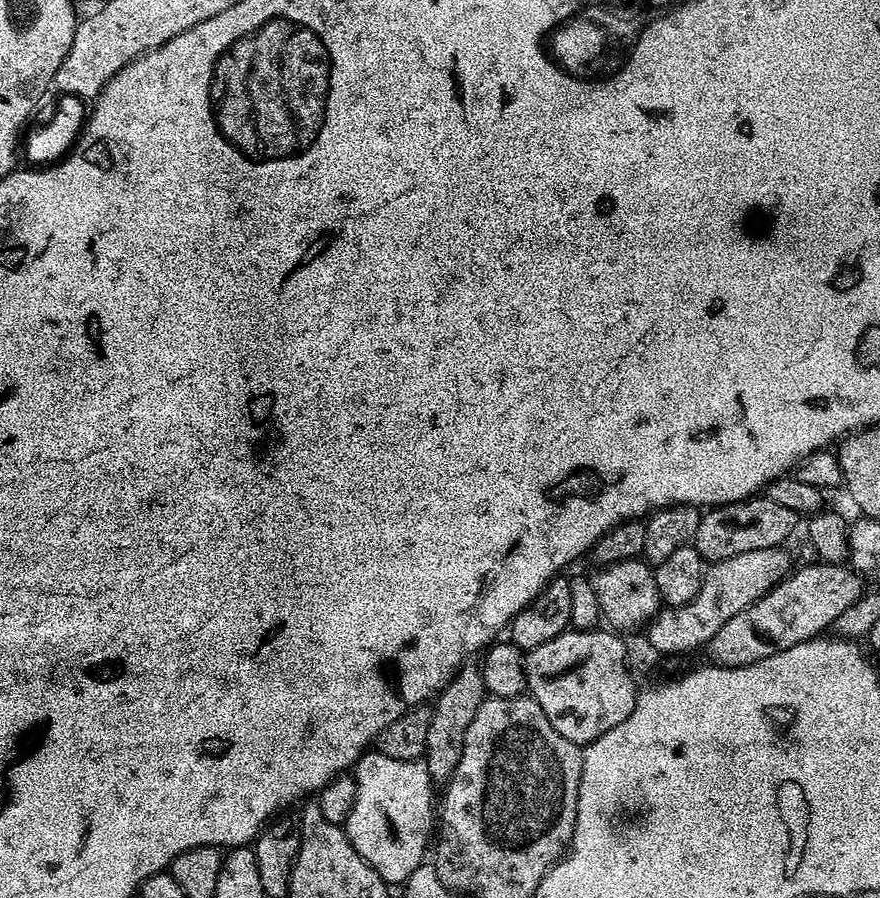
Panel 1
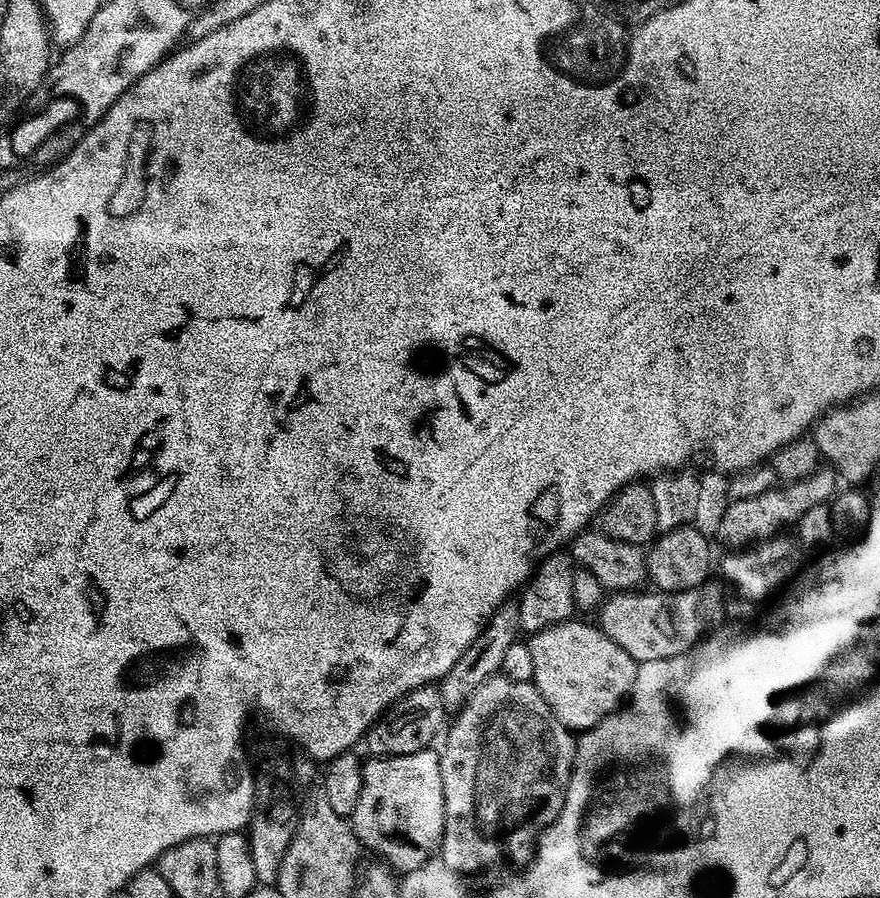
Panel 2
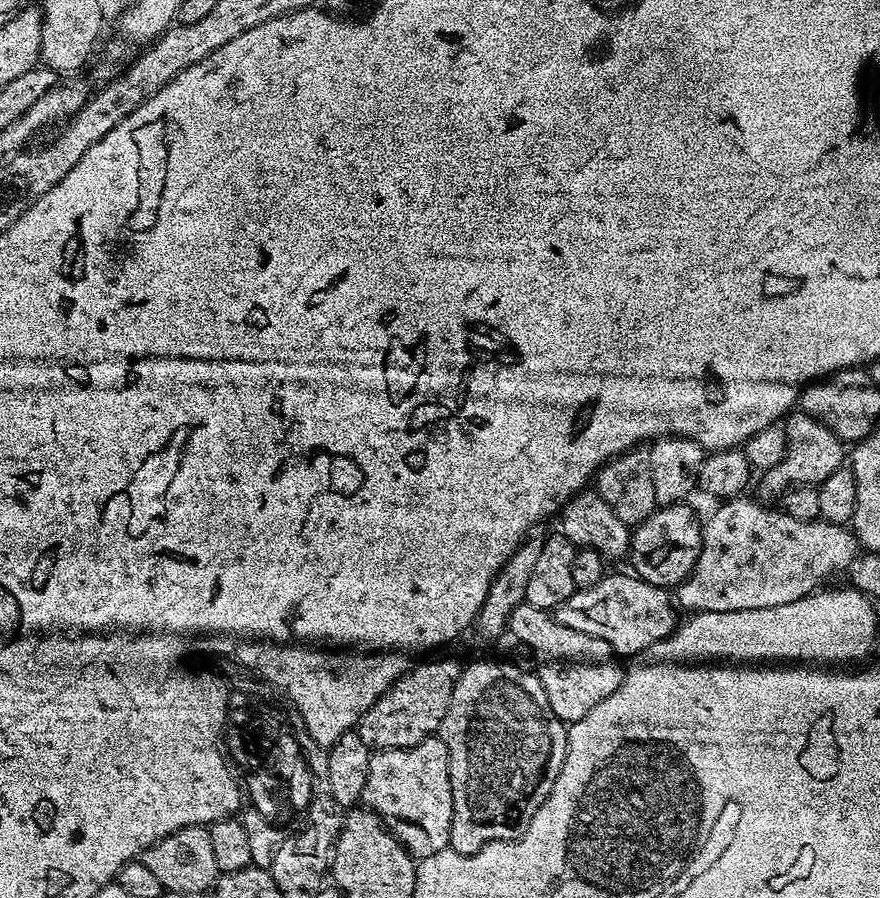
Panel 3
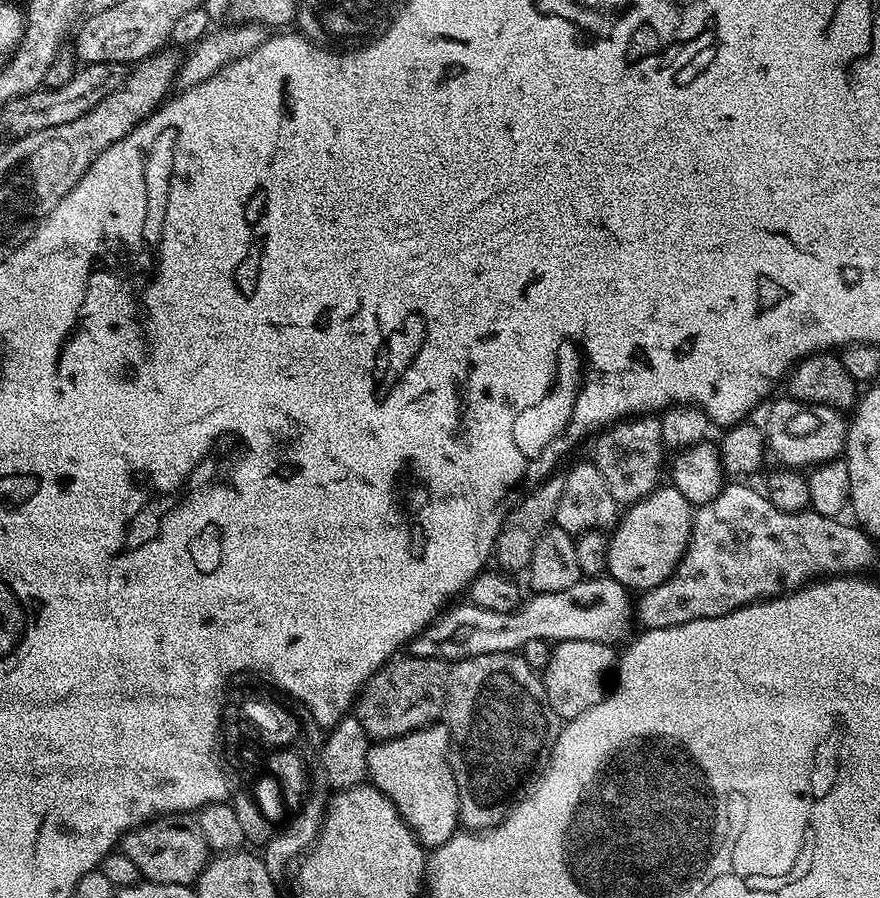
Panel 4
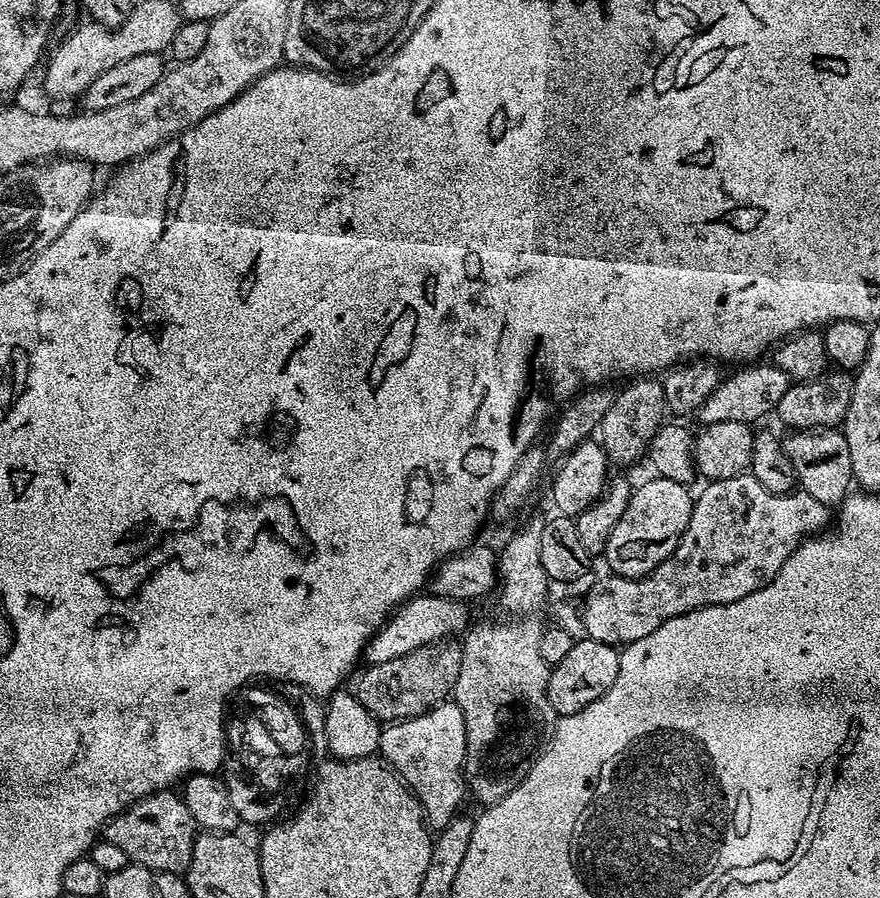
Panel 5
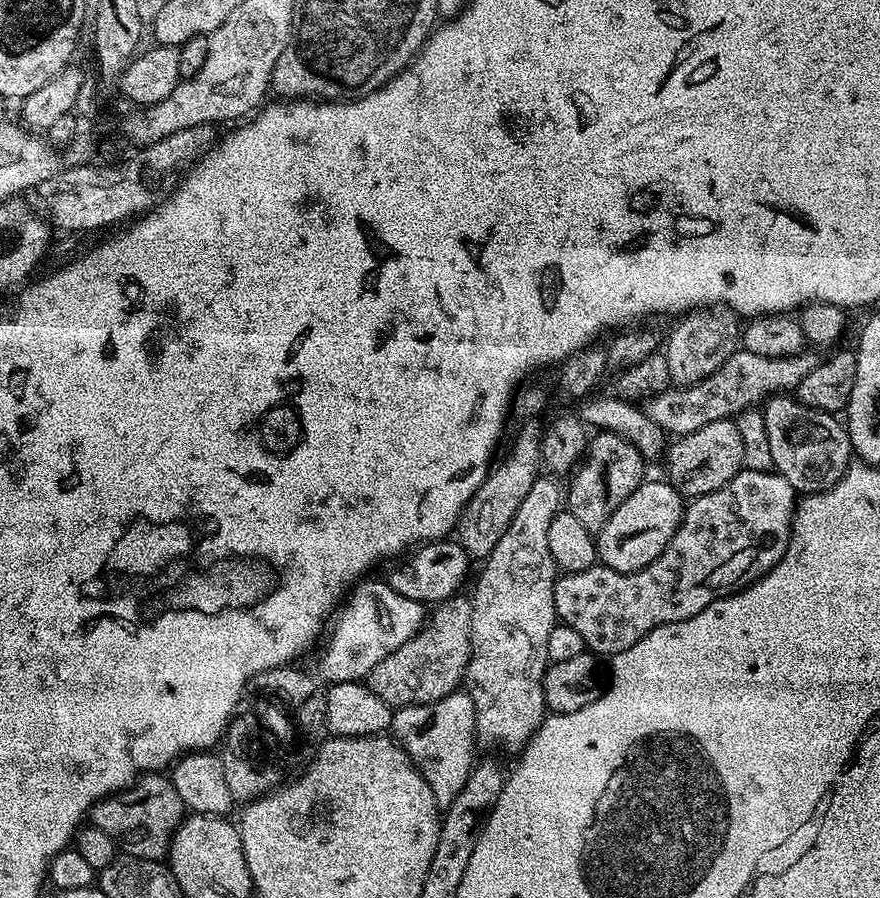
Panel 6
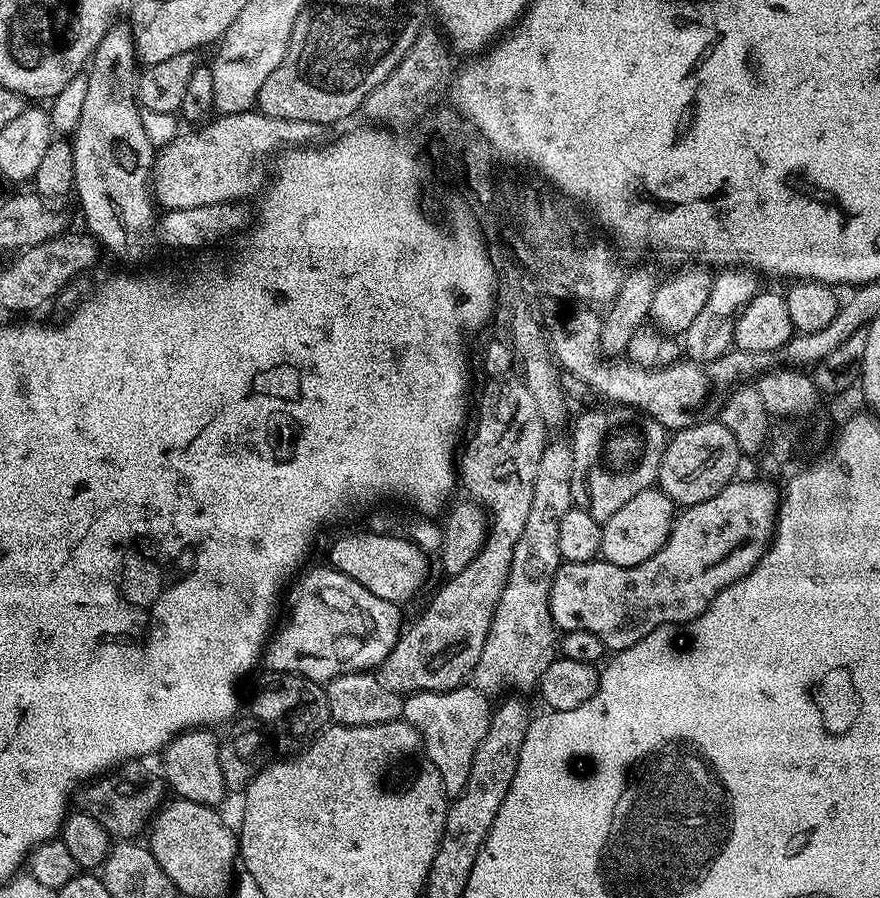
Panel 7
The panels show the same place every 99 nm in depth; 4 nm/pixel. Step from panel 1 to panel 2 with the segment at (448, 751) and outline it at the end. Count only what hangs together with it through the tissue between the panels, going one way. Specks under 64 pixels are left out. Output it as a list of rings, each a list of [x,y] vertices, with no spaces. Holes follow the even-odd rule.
[[[509,598],[496,607],[494,614],[478,634],[478,638],[474,638],[474,642],[470,642],[470,646],[466,646],[466,650],[458,658],[458,662],[454,662],[454,666],[450,666],[450,670],[446,670],[444,677],[439,680],[438,687],[442,694],[442,706],[445,713],[459,712],[463,704],[470,698],[470,694],[474,690],[478,690],[478,686],[482,686],[482,682],[486,682],[491,676],[500,672],[506,650],[510,650],[510,646],[517,643],[519,636],[516,635],[521,635],[521,632],[520,605],[515,599]]]

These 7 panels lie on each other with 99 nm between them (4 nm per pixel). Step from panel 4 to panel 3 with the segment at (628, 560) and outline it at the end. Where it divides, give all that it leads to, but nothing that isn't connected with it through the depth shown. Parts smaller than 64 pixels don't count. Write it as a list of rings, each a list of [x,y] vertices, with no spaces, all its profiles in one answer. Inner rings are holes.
[[[681,502],[657,507],[650,518],[635,525],[627,559],[632,560],[631,571],[640,579],[672,590],[692,573],[702,546],[702,524],[699,519],[696,521],[696,512],[690,505]]]

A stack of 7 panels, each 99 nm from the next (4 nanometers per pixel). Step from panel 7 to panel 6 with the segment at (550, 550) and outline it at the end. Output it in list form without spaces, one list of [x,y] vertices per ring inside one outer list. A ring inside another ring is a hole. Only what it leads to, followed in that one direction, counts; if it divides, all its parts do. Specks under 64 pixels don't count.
[[[539,478],[534,482],[533,488],[518,506],[506,534],[483,561],[484,569],[476,580],[476,596],[471,599],[472,656],[468,660],[466,691],[474,702],[479,743],[505,744],[515,750],[523,749],[535,736],[546,715],[544,672],[550,663],[546,642],[550,638],[550,630],[558,623],[554,606],[558,569],[550,554],[548,531],[550,522],[562,508],[562,488],[555,484],[555,479],[552,480]]]

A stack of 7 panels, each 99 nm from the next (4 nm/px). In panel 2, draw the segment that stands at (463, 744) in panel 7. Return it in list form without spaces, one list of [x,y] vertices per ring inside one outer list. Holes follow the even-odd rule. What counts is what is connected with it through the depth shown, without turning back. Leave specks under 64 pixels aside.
[[[435,751],[405,756],[382,756],[363,761],[362,798],[350,817],[357,838],[389,868],[411,874],[423,868],[440,851],[446,802],[442,794],[442,770]]]

